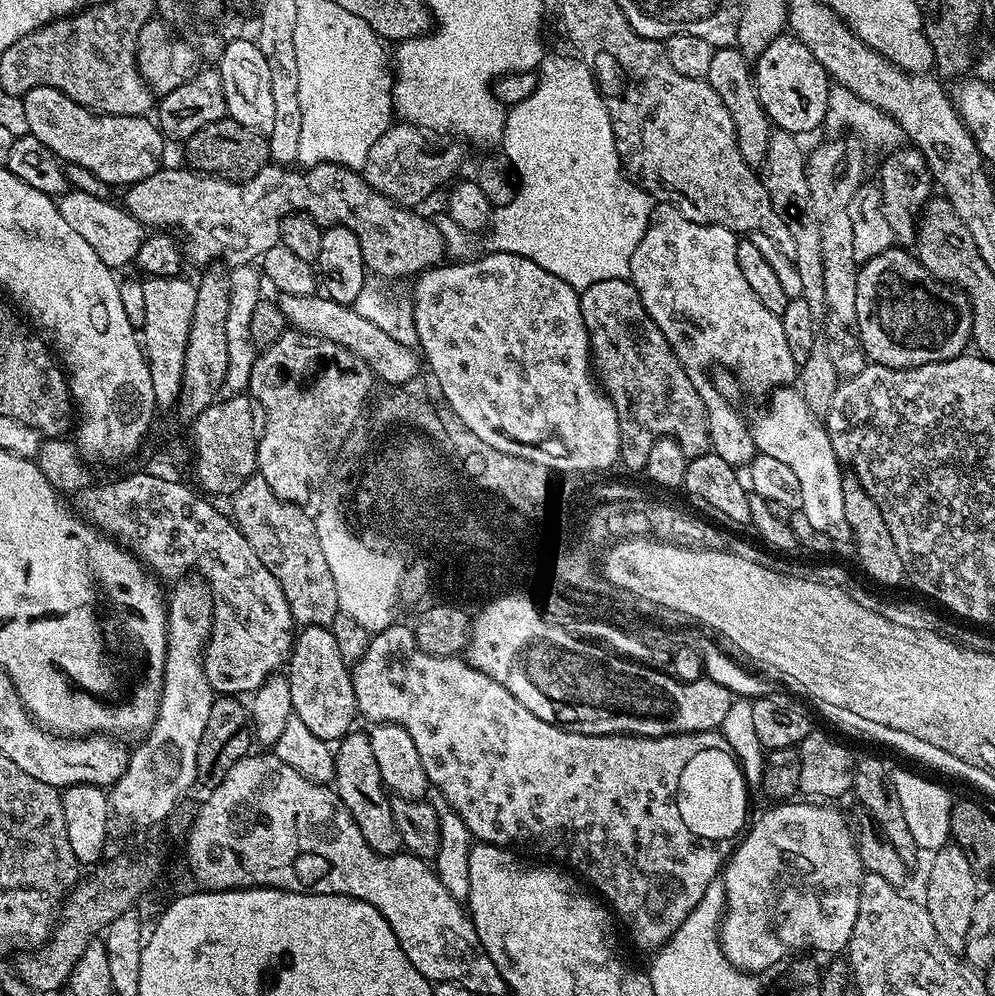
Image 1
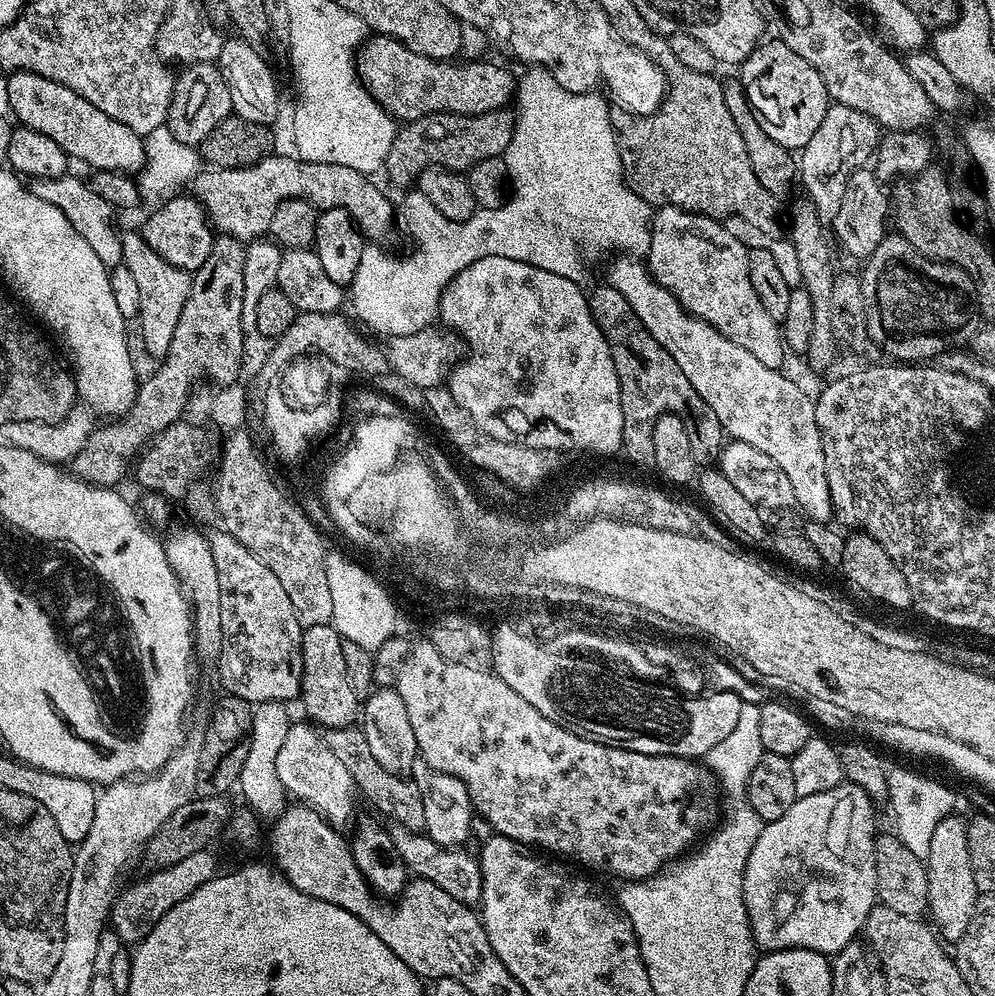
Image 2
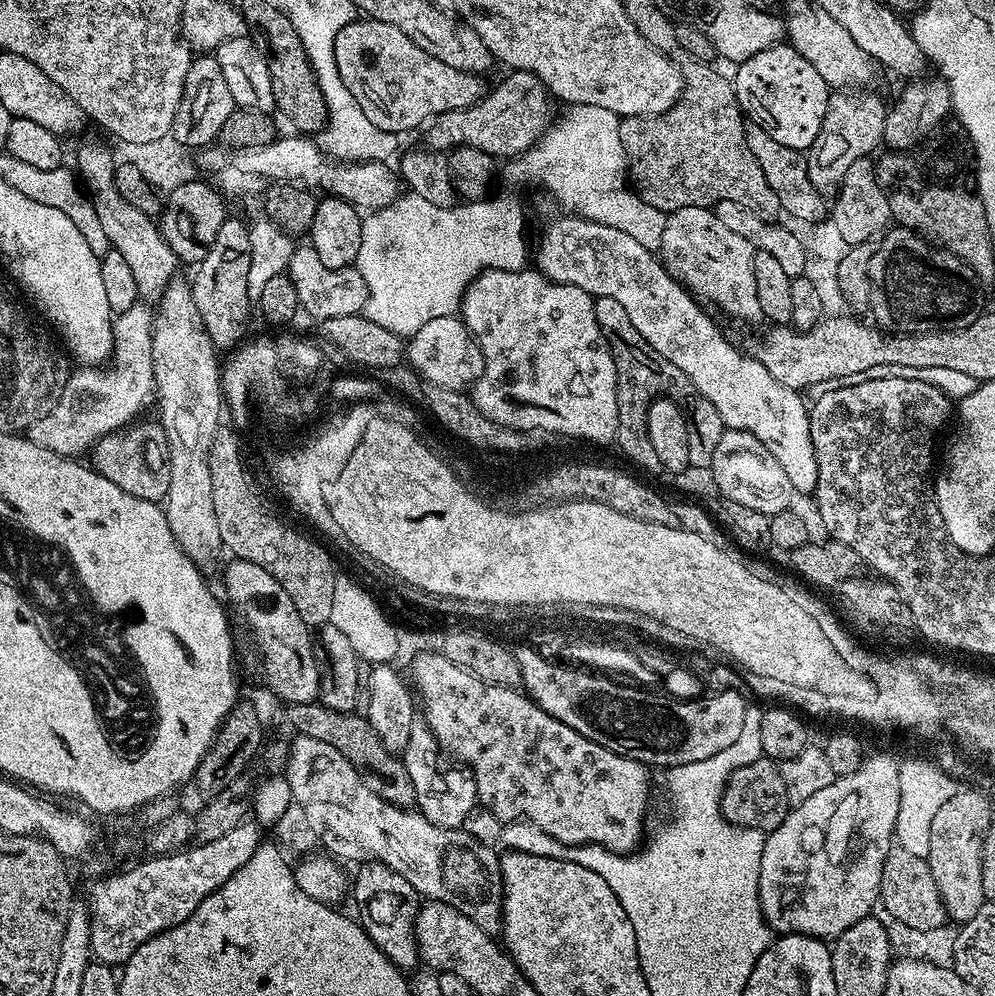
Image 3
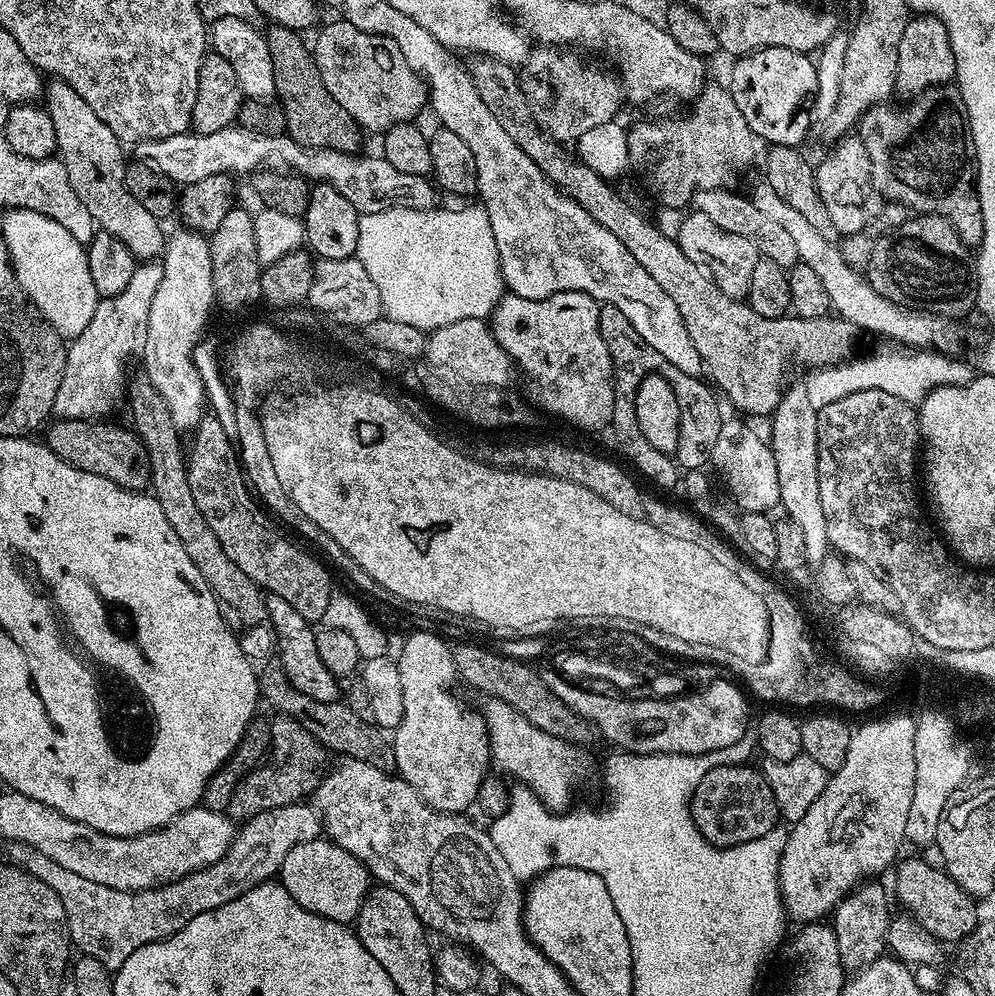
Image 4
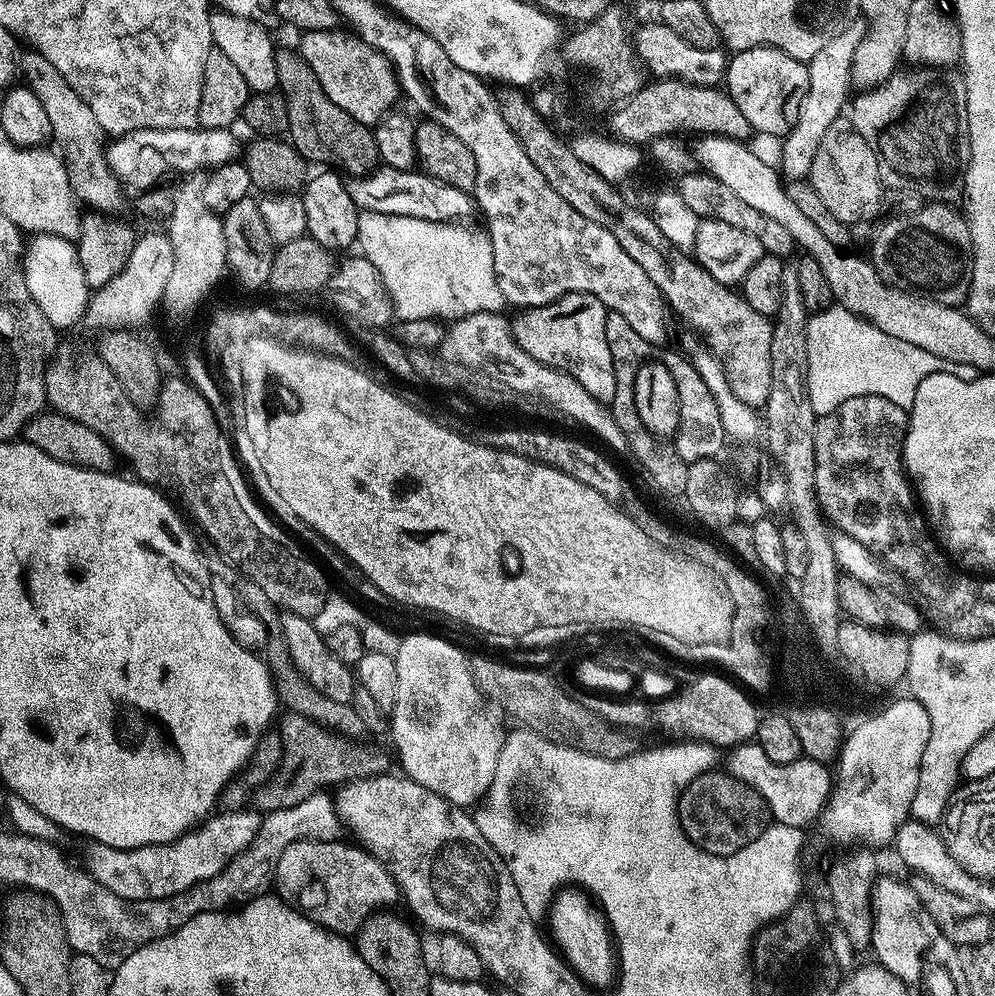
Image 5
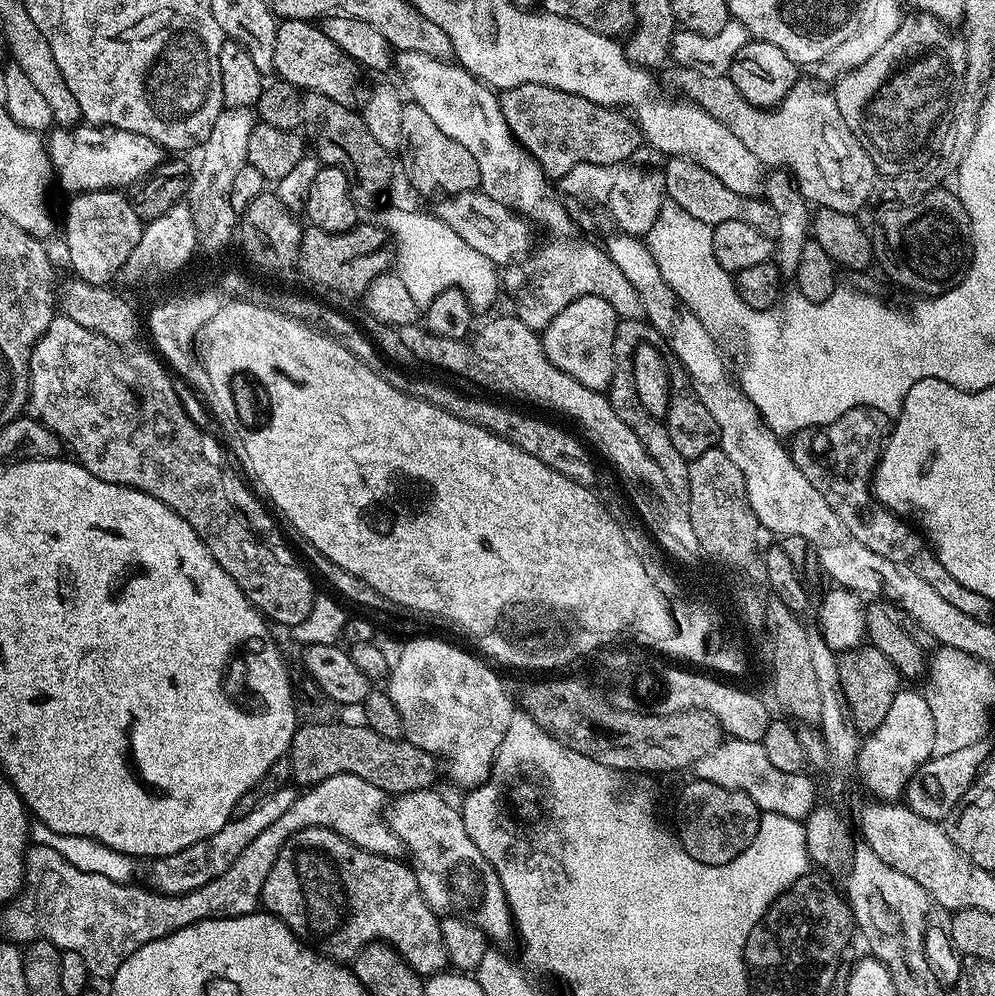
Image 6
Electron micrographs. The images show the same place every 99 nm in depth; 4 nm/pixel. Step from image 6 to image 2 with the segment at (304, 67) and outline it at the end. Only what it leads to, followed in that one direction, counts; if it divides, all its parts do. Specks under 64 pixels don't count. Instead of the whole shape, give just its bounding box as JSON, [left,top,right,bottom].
[355,34,518,121]

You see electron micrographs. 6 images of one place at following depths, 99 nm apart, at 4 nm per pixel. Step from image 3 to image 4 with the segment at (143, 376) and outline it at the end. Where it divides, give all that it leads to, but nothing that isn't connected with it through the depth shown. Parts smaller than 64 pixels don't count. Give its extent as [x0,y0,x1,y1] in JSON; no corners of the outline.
[52,262,164,420]

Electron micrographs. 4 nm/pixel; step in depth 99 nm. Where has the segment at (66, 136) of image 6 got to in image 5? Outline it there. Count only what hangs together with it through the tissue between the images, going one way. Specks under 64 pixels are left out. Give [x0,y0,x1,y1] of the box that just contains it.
[106,128,236,190]

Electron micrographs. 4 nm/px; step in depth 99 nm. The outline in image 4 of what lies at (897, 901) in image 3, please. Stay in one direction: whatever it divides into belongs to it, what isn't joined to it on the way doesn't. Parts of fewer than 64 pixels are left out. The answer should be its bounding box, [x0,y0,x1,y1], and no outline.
[896,859,978,941]

